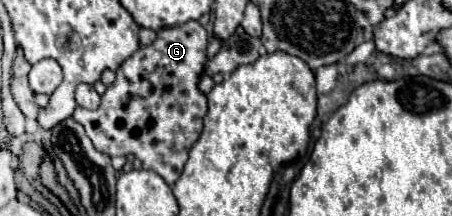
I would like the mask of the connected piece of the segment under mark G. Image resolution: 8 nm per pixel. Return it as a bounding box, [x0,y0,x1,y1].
[73,21,207,185]

